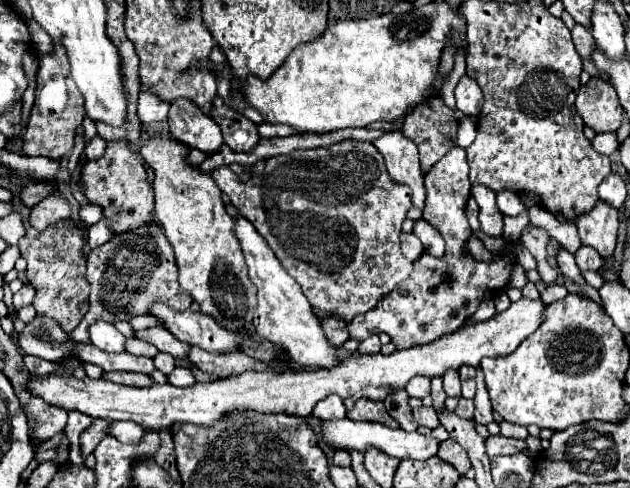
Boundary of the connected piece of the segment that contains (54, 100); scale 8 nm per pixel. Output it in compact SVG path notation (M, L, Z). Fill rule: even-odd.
M54 43L54 51L50 55L42 55L36 83L38 83L36 101L34 101L26 131L22 133L24 153L48 157L48 159L60 159L72 149L76 127L82 123L82 119L86 115L84 97L80 93L80 89L76 89L76 83L70 77L68 57L66 57L62 45Z

